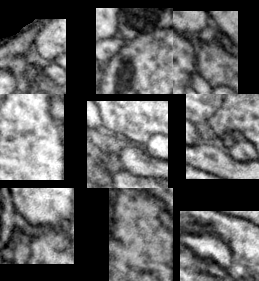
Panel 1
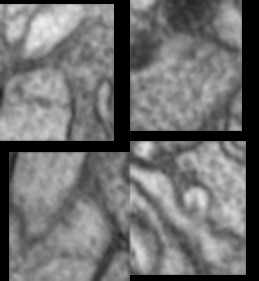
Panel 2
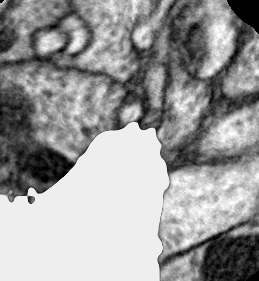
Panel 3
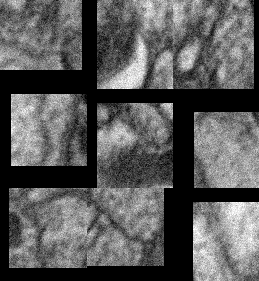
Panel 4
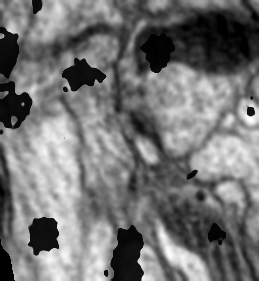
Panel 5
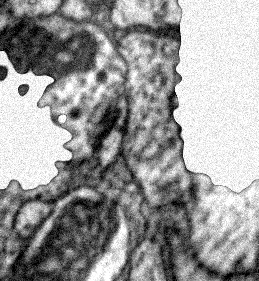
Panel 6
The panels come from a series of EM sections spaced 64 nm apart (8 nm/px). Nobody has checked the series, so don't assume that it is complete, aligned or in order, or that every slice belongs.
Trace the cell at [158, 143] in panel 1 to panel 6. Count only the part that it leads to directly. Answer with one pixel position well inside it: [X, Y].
[109, 144]

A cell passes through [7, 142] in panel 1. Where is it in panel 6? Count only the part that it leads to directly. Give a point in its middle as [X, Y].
[235, 209]

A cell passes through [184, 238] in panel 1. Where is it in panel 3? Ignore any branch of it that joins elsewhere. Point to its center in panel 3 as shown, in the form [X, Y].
[207, 40]

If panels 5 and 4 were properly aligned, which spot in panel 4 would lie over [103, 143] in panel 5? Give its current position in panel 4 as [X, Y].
[238, 30]

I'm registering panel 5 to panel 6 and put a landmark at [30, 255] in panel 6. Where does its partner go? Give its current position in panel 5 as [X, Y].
[236, 235]

